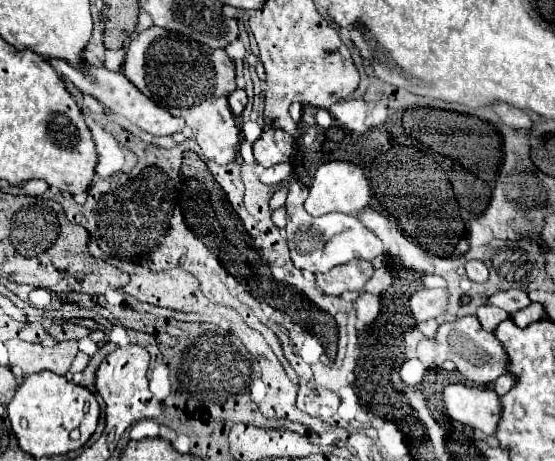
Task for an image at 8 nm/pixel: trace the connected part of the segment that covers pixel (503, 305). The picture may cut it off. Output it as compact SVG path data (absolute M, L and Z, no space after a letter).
M510 289L510 291L500 291L500 293L494 293L490 299L488 299L488 305L496 305L508 313L514 313L518 309L524 309L528 307L532 301L528 299L528 295L524 291L516 291L516 289Z

